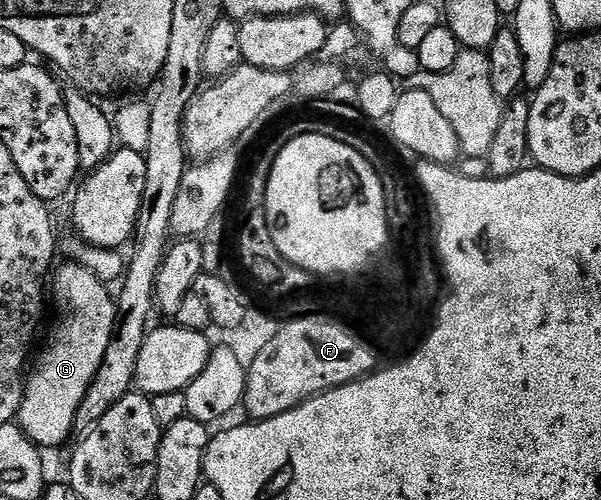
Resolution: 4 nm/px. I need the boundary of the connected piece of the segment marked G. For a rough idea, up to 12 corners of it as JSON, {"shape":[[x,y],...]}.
{"shape":[[53,275],[59,316],[23,384],[18,426],[59,447],[115,324],[108,284]]}

